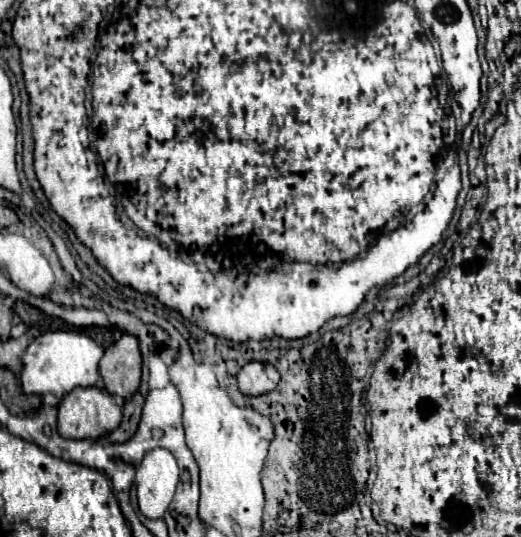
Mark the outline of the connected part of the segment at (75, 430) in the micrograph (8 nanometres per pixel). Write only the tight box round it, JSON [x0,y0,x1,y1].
[58,387,122,439]

